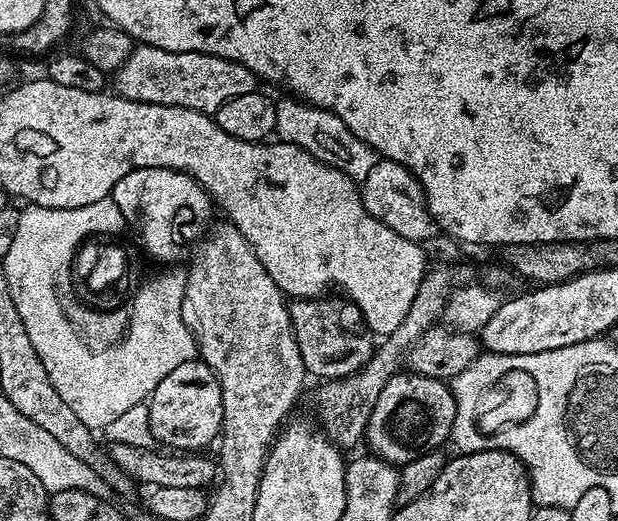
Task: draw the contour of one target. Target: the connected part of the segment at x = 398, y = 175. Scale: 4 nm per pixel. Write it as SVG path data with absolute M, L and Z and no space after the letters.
M381 158L375 164L375 168L367 172L359 189L367 212L371 212L375 220L387 224L391 232L399 232L399 236L418 244L428 243L429 239L438 233L439 227L434 222L425 199L425 189L419 184L417 177L403 164L390 158Z

